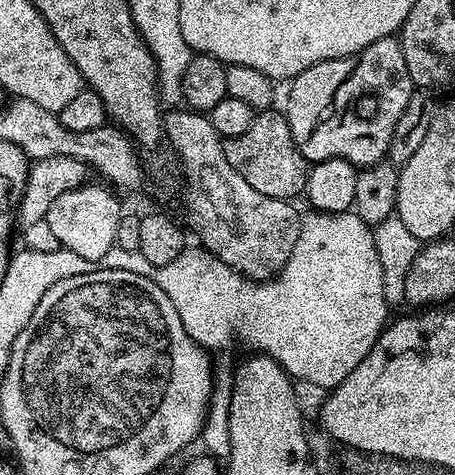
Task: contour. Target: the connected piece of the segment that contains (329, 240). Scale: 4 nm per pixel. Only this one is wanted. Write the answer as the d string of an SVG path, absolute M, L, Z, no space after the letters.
M312 212L309 215L309 218L307 215L301 221L298 244L294 244L294 252L290 252L290 260L276 277L268 279L267 282L254 282L251 278L243 278L237 270L230 269L222 259L215 258L213 254L208 253L203 248L195 248L196 250L185 248L178 256L178 260L170 260L170 264L152 266L150 260L146 260L146 256L142 256L139 250L126 252L122 247L115 245L110 252L106 252L102 266L105 270L129 270L138 276L151 278L154 284L158 284L158 288L162 288L162 292L166 292L166 296L170 296L170 304L174 304L174 312L178 312L178 320L182 320L182 328L186 328L189 336L202 349L215 352L219 346L226 345L231 338L237 338L238 341L245 342L252 349L249 351L259 352L275 360L288 373L289 378L311 380L314 384L322 384L324 391L328 392L331 391L333 386L342 384L342 380L346 380L346 376L350 376L350 372L354 372L354 368L358 368L358 364L362 364L365 356L372 351L374 344L380 339L380 333L383 332L386 323L389 321L390 307L382 290L382 264L378 264L378 252L374 248L370 227L354 212L347 214Z

